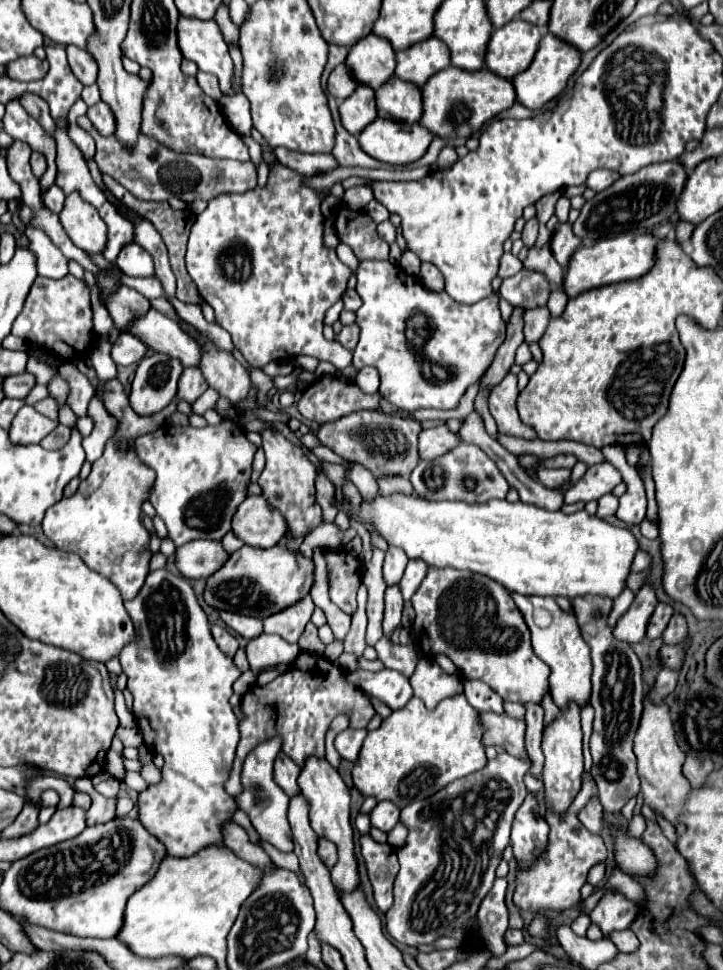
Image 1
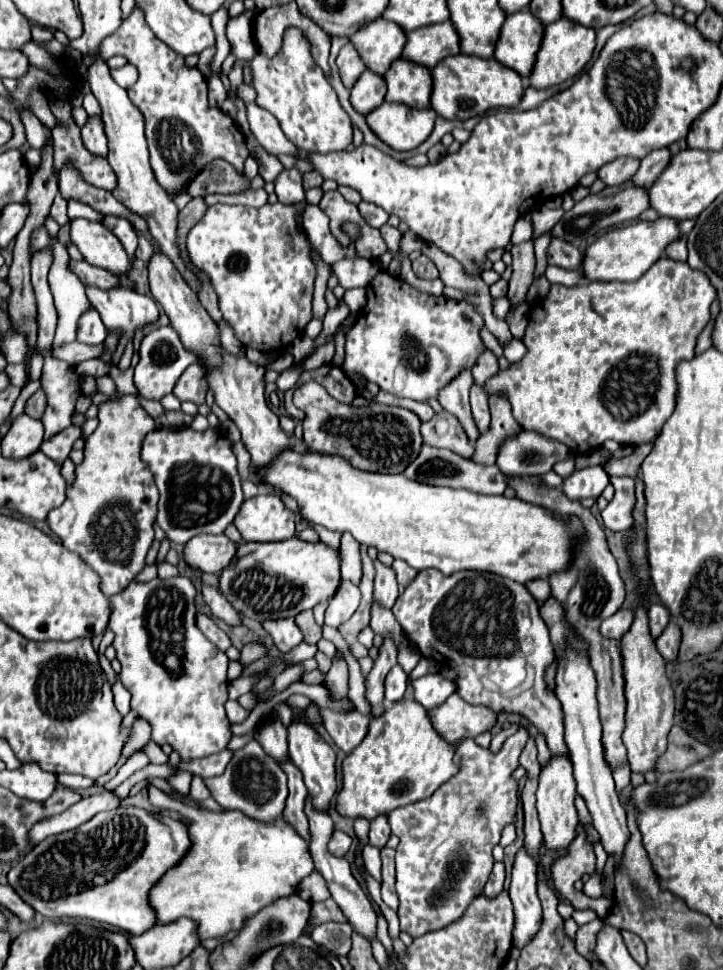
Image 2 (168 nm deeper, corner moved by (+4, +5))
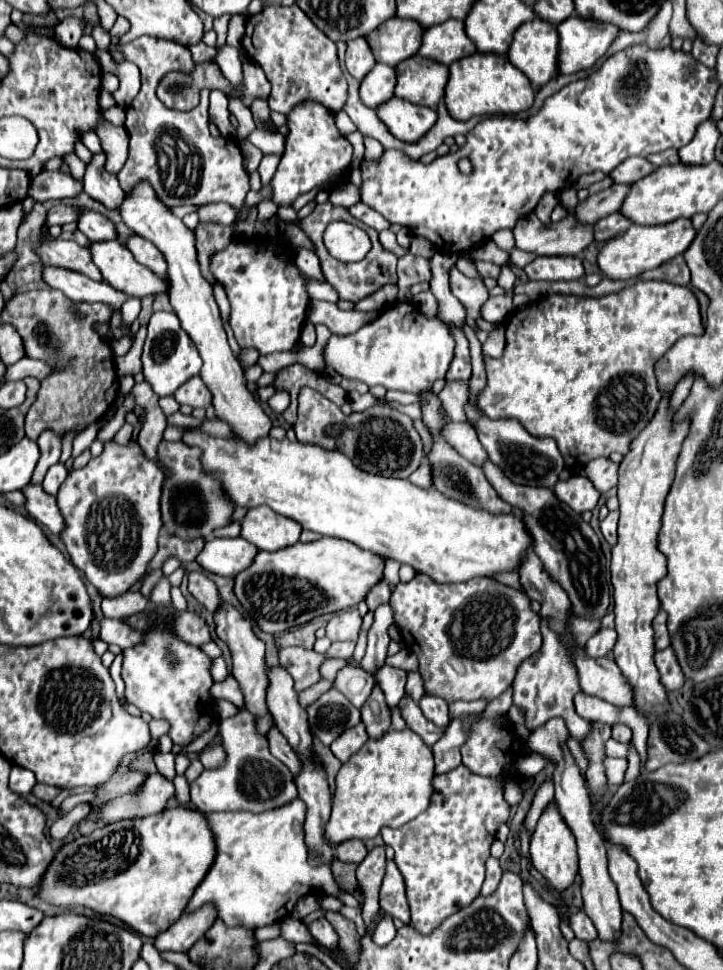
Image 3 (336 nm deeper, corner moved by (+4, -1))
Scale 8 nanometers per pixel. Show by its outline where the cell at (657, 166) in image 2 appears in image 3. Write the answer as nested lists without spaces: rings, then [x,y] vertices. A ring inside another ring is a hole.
[[[613,184],[607,190],[601,190],[597,194],[589,194],[587,200],[579,202],[573,208],[577,224],[595,224],[597,220],[613,214],[619,210],[629,186],[627,184]]]

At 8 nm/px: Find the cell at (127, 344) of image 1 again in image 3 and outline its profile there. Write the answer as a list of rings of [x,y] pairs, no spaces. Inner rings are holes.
[[[23,358],[11,366],[7,366],[7,372],[5,372],[5,378],[1,380],[1,384],[7,384],[7,382],[15,382],[15,380],[23,380],[27,376],[35,376],[39,380],[47,378],[47,374],[51,374],[53,368],[45,366],[43,362],[37,362],[33,358]]]

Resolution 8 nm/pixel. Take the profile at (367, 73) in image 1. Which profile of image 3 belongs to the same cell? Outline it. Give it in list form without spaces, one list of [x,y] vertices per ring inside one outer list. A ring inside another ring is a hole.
[[[395,16],[385,20],[377,30],[373,30],[373,34],[367,36],[367,42],[377,62],[397,66],[399,62],[417,54],[421,46],[421,36],[423,28],[419,26],[419,22]]]

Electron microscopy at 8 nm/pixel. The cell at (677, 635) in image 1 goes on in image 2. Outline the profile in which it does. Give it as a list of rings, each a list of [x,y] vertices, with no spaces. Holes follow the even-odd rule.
[[[673,622],[667,624],[667,628],[663,630],[663,634],[655,640],[657,642],[657,650],[659,654],[667,660],[667,662],[675,662],[677,652],[679,652],[679,644],[681,644],[681,628]]]

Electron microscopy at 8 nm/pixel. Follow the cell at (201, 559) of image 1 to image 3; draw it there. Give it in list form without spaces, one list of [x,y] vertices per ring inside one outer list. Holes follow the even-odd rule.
[[[213,538],[205,542],[205,550],[197,556],[203,570],[219,576],[235,576],[251,566],[257,546],[243,538]]]

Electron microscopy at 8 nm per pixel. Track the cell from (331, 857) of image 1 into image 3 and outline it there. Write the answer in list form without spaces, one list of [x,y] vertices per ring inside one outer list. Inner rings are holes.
[[[349,840],[337,846],[337,856],[343,862],[355,862],[359,864],[367,856],[367,846],[363,840]]]

